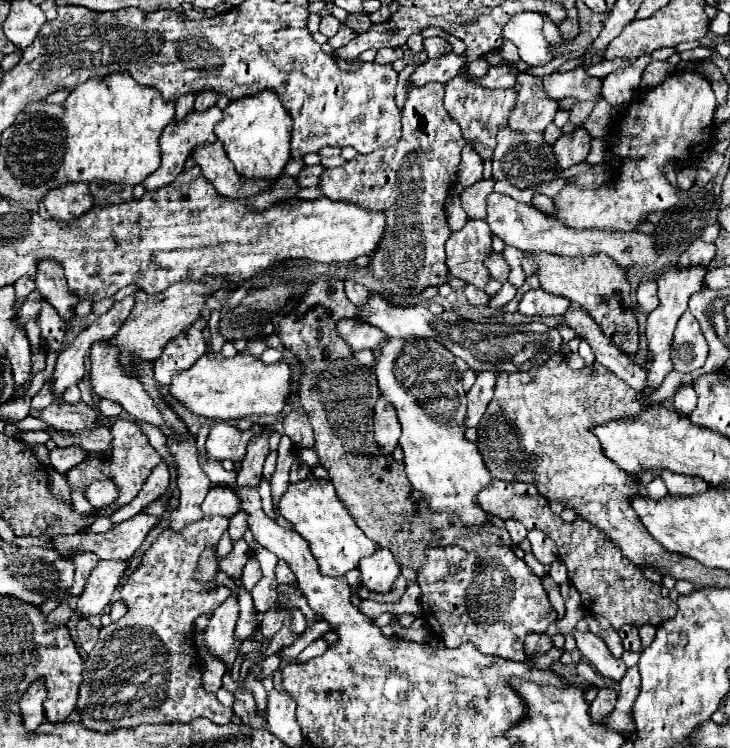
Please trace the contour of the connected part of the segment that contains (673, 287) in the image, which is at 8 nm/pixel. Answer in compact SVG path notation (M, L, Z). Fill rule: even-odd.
M670 268L668 272L664 272L656 282L658 282L658 300L660 304L648 314L646 320L646 340L648 340L648 356L646 362L642 364L642 368L646 370L648 376L648 386L646 392L642 392L644 398L652 396L662 380L666 378L666 374L672 370L672 362L670 362L670 346L672 346L672 334L676 328L678 318L682 316L682 312L688 308L688 300L694 292L700 292L702 288L702 276L706 276L706 268Z

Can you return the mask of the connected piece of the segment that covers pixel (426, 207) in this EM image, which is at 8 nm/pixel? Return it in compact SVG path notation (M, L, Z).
M410 80L406 84L406 102L402 108L402 138L392 148L380 148L378 152L370 152L366 156L358 154L350 162L340 168L328 168L322 174L320 188L324 196L330 200L346 200L366 208L368 212L386 212L386 232L370 256L368 272L378 278L384 290L390 292L386 300L390 304L410 304L424 288L428 286L442 286L448 282L450 270L446 266L444 244L450 238L450 226L444 214L444 200L448 188L456 182L456 170L460 164L460 152L466 146L462 132L442 104L442 84L430 82L422 88L414 86Z

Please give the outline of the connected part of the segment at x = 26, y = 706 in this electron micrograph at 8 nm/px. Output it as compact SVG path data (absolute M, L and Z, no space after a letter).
M38 678L30 684L30 688L20 698L20 714L24 718L24 726L28 732L36 730L38 724L44 720L44 700L48 696L44 678Z

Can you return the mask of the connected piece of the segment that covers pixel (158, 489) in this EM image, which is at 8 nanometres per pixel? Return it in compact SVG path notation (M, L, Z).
M166 462L158 464L152 474L148 476L148 480L144 482L140 494L126 506L118 508L116 512L110 514L110 520L114 522L122 522L122 520L128 520L136 514L140 514L140 510L148 504L152 504L154 500L158 500L166 490L168 490L168 482L170 482L170 466Z

